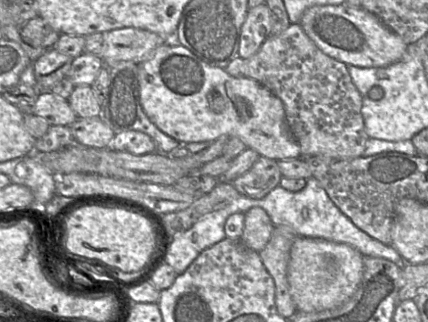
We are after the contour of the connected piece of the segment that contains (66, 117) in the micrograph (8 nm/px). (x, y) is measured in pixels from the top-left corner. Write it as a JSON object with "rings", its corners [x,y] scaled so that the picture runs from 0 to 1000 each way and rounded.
{"rings":[[[91,283],[77,323],[77,354],[107,370],[117,391],[164,391],[182,370],[159,311],[117,283]]]}

